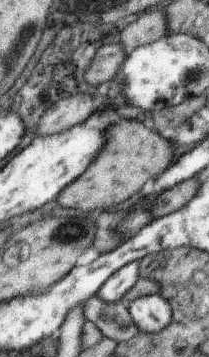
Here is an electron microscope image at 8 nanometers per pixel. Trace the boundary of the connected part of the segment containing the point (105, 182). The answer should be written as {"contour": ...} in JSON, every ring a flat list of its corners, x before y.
{"contour":[[130,120,121,125,112,125,108,133,110,141,103,152,100,152,96,161,87,169,84,177,80,176,60,193,58,205,92,213,110,209,140,193,150,177,156,177,160,171,169,167,172,145,164,137,160,137,157,131,150,131,150,127,146,129,146,122]]}

